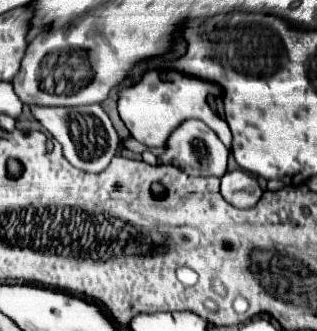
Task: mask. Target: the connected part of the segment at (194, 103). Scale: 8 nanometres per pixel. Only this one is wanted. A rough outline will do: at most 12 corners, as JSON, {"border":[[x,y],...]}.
{"border":[[158,70],[118,88],[122,122],[144,146],[164,146],[195,118],[231,148],[214,116],[216,84]]}

